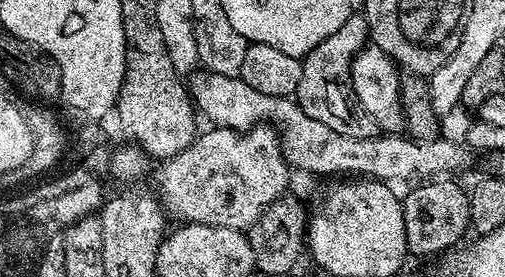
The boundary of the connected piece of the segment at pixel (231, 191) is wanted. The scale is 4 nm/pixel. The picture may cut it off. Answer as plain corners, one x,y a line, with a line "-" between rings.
260,125
250,131
230,131
212,126
172,159
158,164
153,179
159,182
157,198
164,212
184,224
250,229
279,199
293,176
283,156
281,135
274,126

